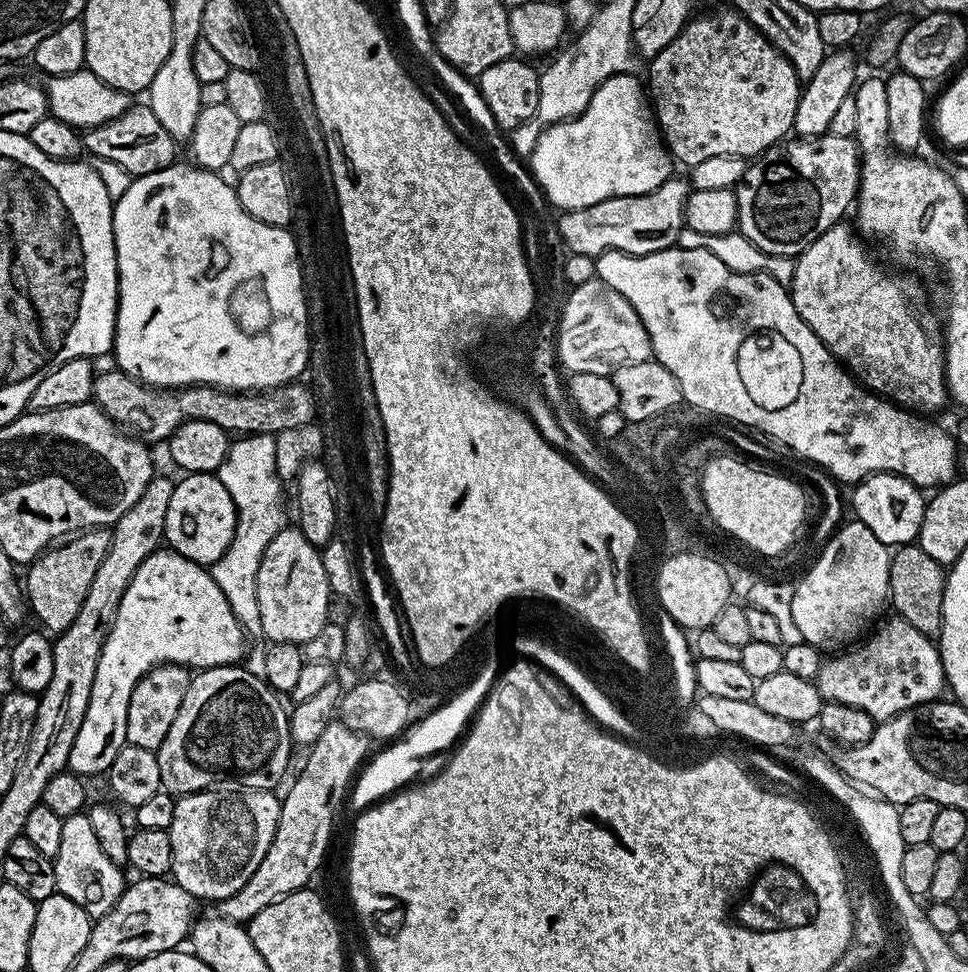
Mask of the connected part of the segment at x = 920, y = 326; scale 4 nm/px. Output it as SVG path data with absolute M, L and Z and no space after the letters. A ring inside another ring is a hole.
M837 222L832 225L830 230L823 232L814 242L810 242L810 246L806 246L806 250L801 252L794 260L794 274L790 285L790 295L794 302L794 310L798 310L798 314L802 318L802 322L806 322L806 326L810 326L810 330L814 330L814 334L818 334L818 338L822 338L822 342L832 351L833 356L868 389L869 392L875 392L878 396L883 396L886 400L891 400L900 407L909 409L917 414L932 414L935 408L940 408L949 399L948 386L944 383L944 349L938 343L938 332L932 329L932 324L928 321L928 308L924 305L924 292L912 280L907 280L904 276L895 276L892 272L887 272L880 264L872 261L870 253L864 249L865 241L851 227L847 228L847 223Z

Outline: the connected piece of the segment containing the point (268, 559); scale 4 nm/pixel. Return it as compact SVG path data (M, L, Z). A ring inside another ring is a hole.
M299 526L284 527L266 546L258 566L258 610L269 641L303 646L328 623L330 589L320 554L321 549L306 542Z

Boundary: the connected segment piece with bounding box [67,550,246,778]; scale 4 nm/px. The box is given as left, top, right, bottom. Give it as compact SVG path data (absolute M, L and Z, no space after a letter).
M158 550L154 554L150 554L150 558L146 558L146 562L142 562L142 566L138 566L138 574L134 574L130 586L126 586L126 590L122 594L122 602L118 606L118 614L114 618L112 628L102 646L102 654L98 658L98 674L94 674L94 690L90 690L90 706L86 706L86 718L82 718L82 726L78 729L78 738L74 738L74 750L70 750L67 771L75 772L81 778L96 776L99 772L100 775L107 773L108 768L114 762L114 758L128 743L126 738L126 710L130 710L130 694L134 694L134 686L138 686L140 679L152 668L156 668L160 664L182 664L192 670L203 670L220 668L224 664L235 665L245 659L244 640L246 641L244 628L238 622L238 618L234 618L234 610L230 610L230 602L226 602L226 594L222 594L222 590L218 590L218 582L214 582L211 571L205 565L195 564L194 561L187 560L182 554L171 550Z

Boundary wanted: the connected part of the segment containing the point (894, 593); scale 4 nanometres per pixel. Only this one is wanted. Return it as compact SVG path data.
M913 542L897 547L893 556L888 560L888 598L890 608L893 608L895 615L901 620L910 622L914 630L922 634L936 638L940 635L940 623L944 620L944 582L946 579L945 565L934 562L926 550L922 550L919 543Z

